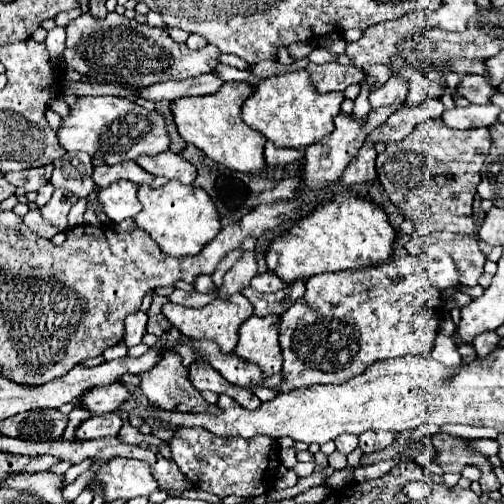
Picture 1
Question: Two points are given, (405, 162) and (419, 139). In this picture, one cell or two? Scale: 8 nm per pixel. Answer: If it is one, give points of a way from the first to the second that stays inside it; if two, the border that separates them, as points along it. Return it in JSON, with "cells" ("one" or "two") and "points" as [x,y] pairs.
{"cells":"one","points":[[404,147]]}

